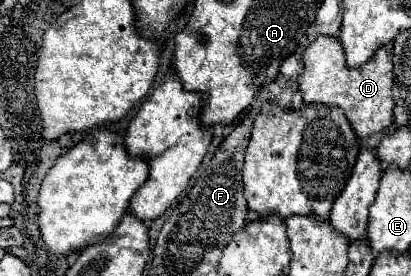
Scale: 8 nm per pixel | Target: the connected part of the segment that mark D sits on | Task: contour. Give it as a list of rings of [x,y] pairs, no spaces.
[[[319,36],[303,52],[303,74],[299,76],[299,90],[305,104],[321,102],[327,106],[341,108],[355,132],[357,138],[369,138],[373,134],[385,132],[393,126],[393,64],[391,64],[393,44],[381,46],[371,62],[351,70],[345,66],[345,54],[337,38]]]

